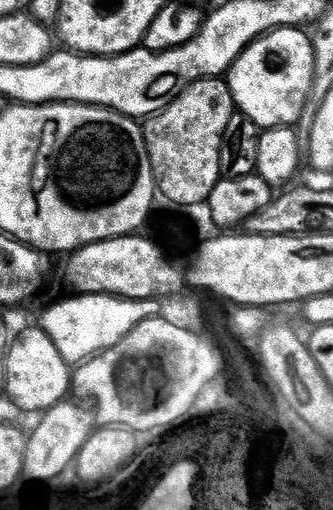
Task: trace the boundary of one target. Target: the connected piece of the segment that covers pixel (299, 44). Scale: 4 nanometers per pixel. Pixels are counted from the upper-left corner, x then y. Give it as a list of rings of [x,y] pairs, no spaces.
[[[276,28],[273,32],[266,32],[264,36],[259,37],[256,42],[251,45],[239,59],[233,63],[233,67],[227,73],[227,83],[231,94],[233,95],[234,105],[243,113],[247,118],[251,118],[251,122],[255,122],[257,127],[264,130],[267,128],[288,128],[296,125],[301,119],[304,106],[312,94],[313,75],[315,74],[315,54],[313,53],[313,41],[308,31],[301,28]]]

